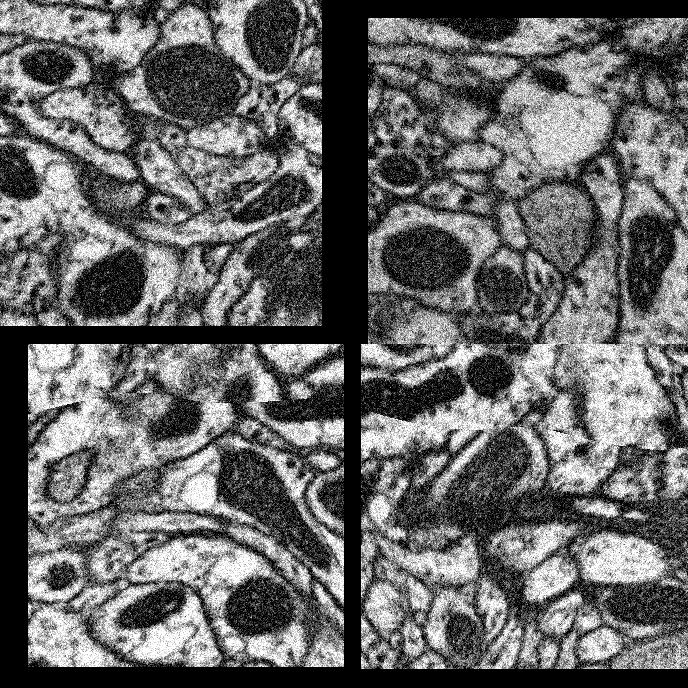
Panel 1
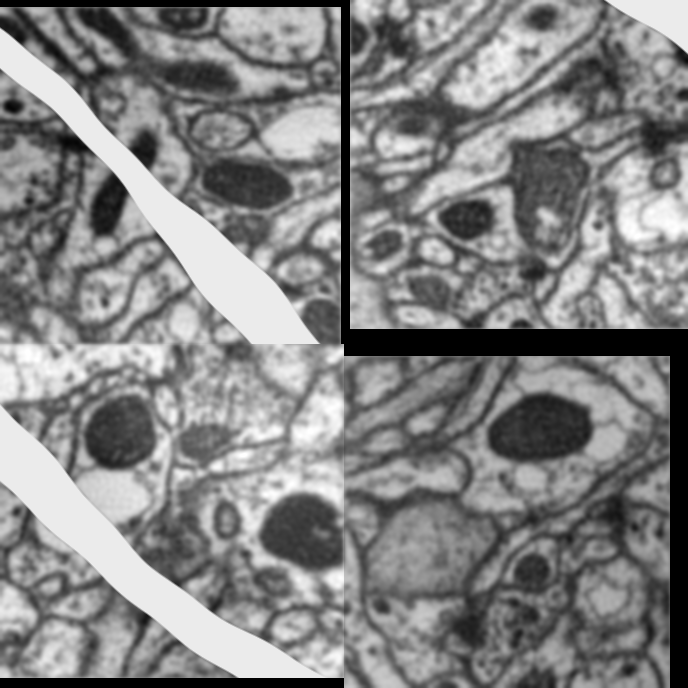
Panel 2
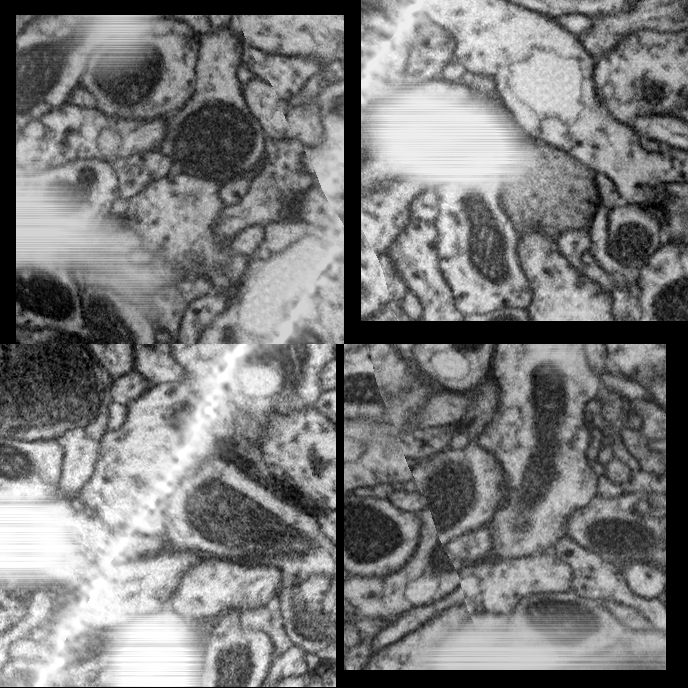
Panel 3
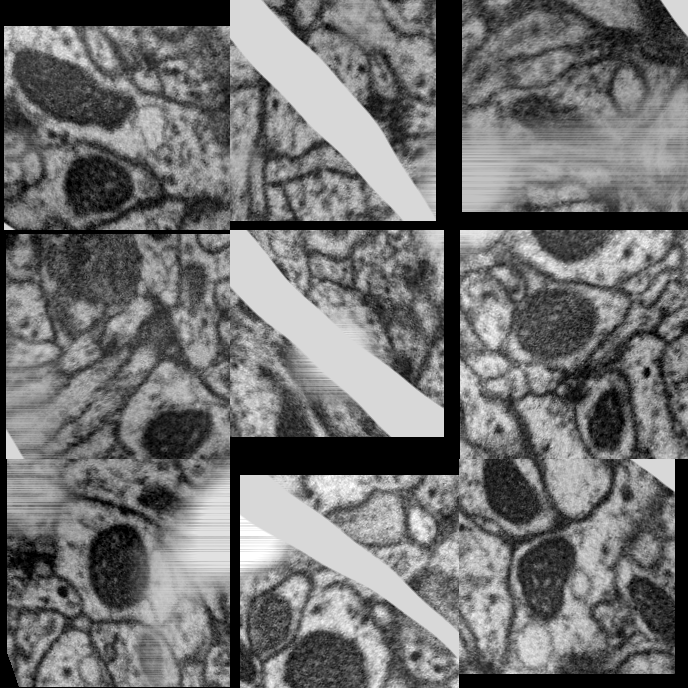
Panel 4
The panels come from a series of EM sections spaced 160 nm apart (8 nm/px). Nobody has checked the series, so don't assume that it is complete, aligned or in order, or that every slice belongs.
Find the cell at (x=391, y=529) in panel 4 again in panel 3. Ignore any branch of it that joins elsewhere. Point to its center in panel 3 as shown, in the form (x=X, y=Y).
(x=536, y=178)

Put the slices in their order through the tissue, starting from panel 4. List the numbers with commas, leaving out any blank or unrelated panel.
4, 1, 3, 2

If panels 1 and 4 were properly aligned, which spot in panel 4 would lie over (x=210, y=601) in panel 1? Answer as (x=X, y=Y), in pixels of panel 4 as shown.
(x=136, y=616)

